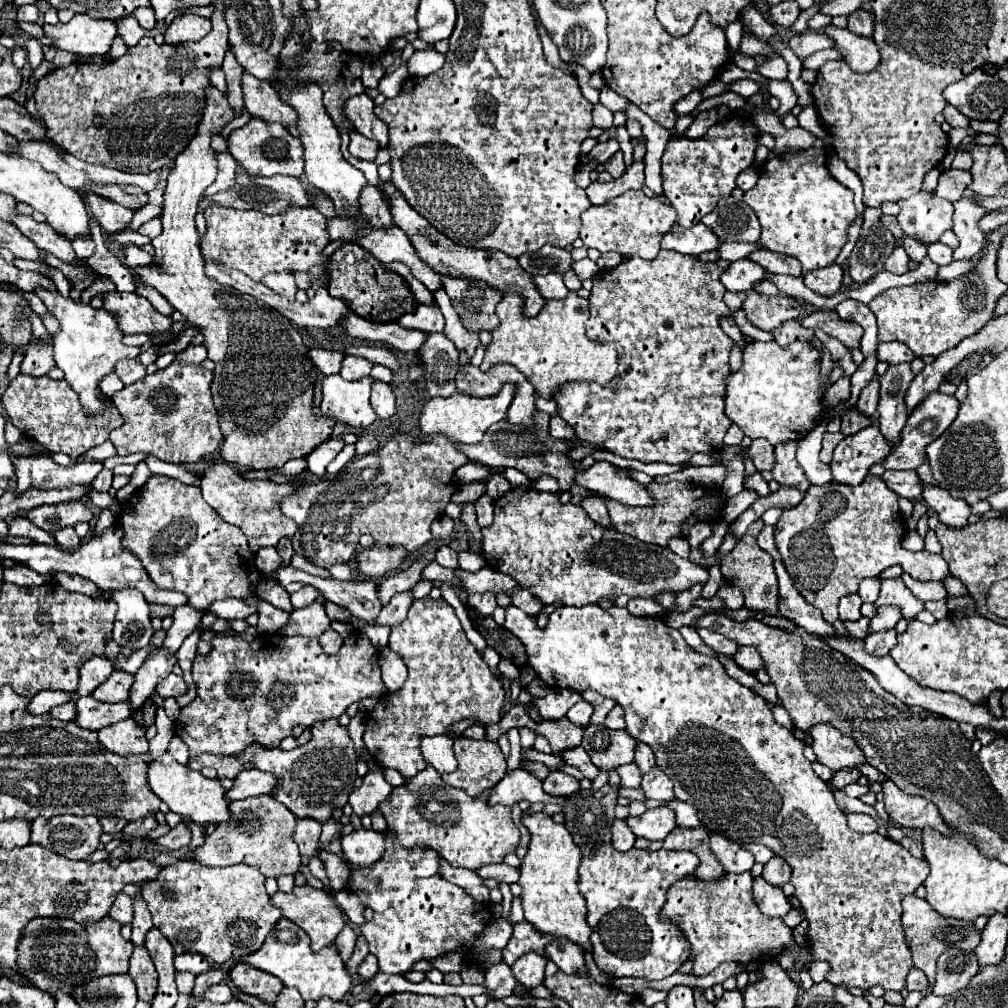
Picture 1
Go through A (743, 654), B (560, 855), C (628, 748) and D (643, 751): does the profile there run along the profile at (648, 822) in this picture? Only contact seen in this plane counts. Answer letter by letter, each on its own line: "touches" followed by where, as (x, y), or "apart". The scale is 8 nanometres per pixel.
A: apart
B: apart
C: apart
D: apart

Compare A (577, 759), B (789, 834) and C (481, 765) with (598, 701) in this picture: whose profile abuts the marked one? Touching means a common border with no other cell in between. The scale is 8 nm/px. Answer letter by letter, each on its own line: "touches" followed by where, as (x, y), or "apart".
A: apart
B: touches (600, 693)
C: apart

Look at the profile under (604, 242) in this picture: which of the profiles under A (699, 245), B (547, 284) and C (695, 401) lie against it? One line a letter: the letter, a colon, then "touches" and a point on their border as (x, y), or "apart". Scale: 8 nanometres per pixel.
A: touches (664, 234)
B: apart
C: touches (643, 257)

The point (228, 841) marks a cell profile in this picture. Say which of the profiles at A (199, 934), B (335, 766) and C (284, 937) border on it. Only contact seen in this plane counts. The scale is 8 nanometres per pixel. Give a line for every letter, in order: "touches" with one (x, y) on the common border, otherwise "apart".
A: touches (228, 865)
B: touches (285, 806)
C: apart

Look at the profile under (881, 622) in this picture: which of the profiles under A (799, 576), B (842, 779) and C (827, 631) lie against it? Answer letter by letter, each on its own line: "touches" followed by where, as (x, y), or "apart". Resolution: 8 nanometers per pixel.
A: apart
B: apart
C: apart

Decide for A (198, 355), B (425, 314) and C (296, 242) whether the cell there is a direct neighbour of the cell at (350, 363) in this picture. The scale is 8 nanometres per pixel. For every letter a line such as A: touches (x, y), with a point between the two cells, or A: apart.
A: apart
B: apart
C: apart

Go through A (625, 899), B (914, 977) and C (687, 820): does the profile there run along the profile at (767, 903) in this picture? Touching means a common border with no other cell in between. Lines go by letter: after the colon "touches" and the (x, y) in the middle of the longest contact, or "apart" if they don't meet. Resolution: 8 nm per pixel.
A: apart
B: apart
C: apart

